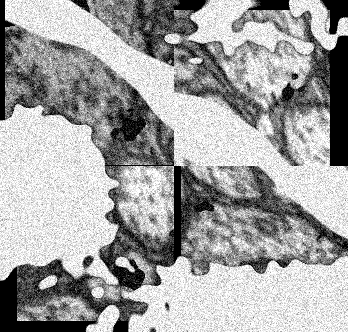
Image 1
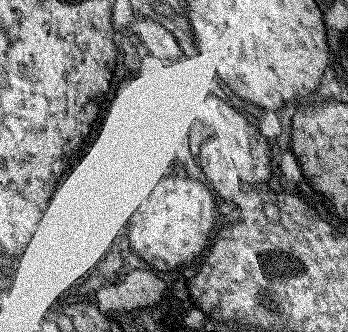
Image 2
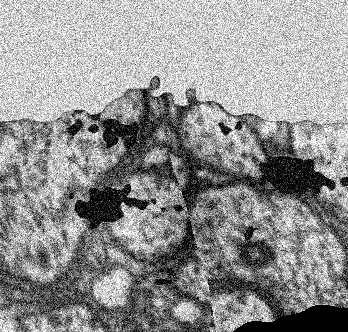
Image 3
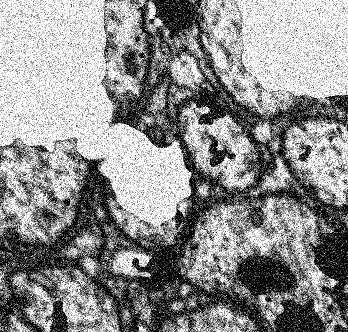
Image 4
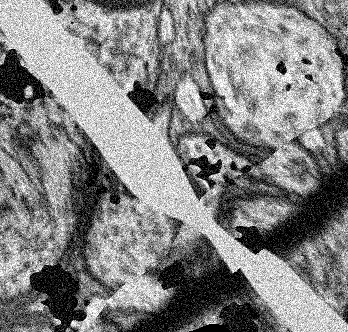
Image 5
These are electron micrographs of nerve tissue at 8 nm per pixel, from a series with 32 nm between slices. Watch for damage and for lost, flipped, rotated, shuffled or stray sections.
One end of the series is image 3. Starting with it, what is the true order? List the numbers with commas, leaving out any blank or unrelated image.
3, 1, 2, 5, 4

